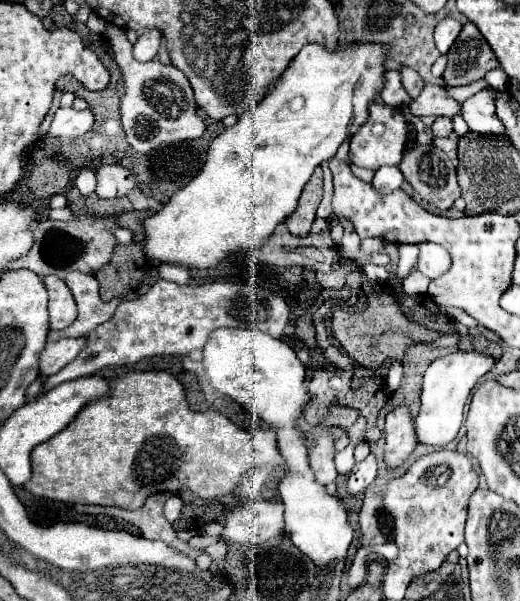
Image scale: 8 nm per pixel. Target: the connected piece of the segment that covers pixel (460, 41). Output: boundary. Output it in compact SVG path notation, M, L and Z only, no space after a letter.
M466 22L460 36L448 50L448 64L444 70L446 86L462 86L480 80L488 70L498 68L498 60L480 30Z

